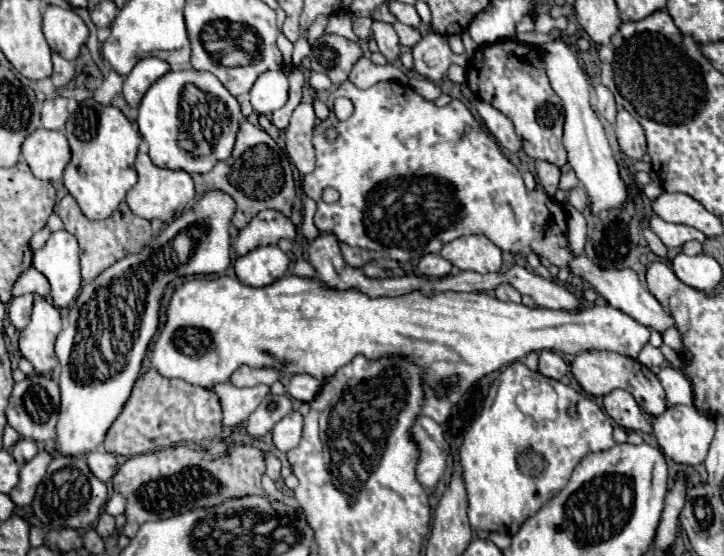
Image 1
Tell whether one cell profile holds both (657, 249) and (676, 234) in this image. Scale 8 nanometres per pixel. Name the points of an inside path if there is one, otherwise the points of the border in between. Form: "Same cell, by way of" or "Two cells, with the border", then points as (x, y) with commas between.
Two cells, with the border (648, 225), (652, 228), (652, 231), (654, 231), (654, 233), (656, 233), (656, 235), (662, 240), (662, 243), (664, 243), (664, 245), (669, 249)

